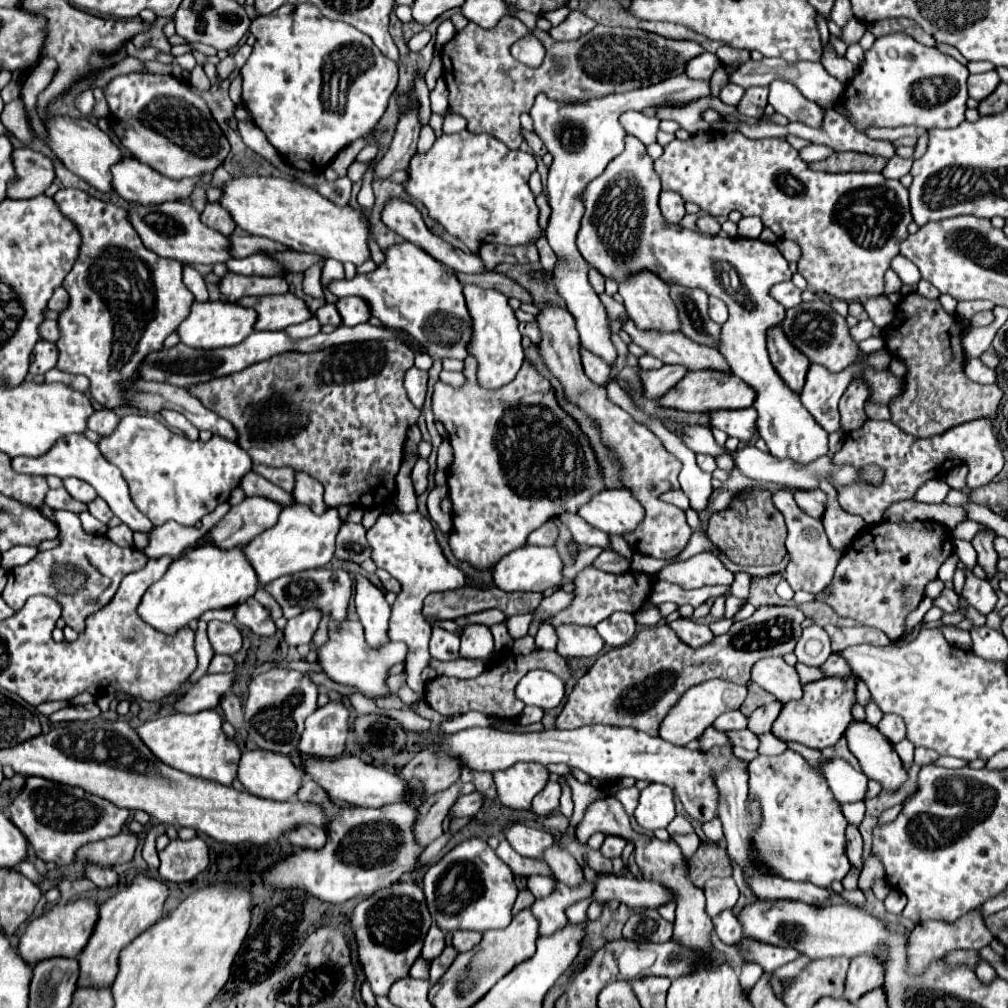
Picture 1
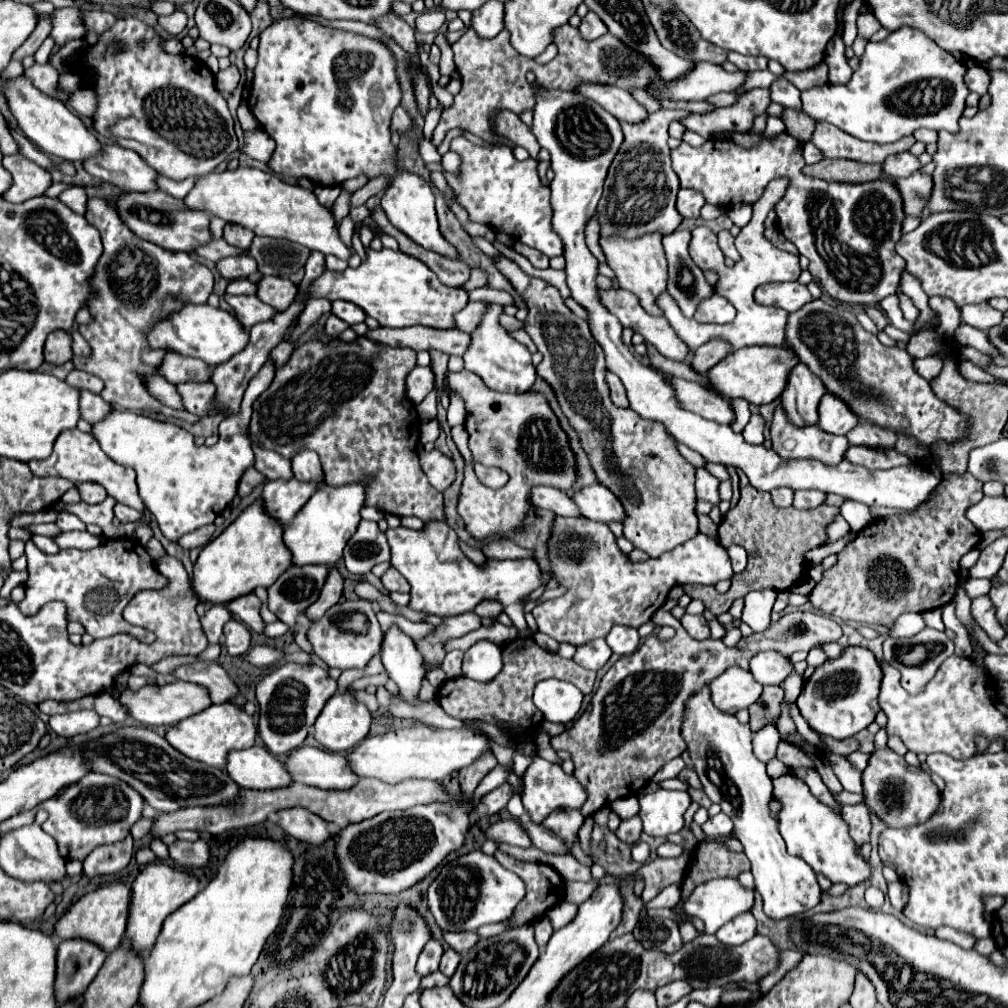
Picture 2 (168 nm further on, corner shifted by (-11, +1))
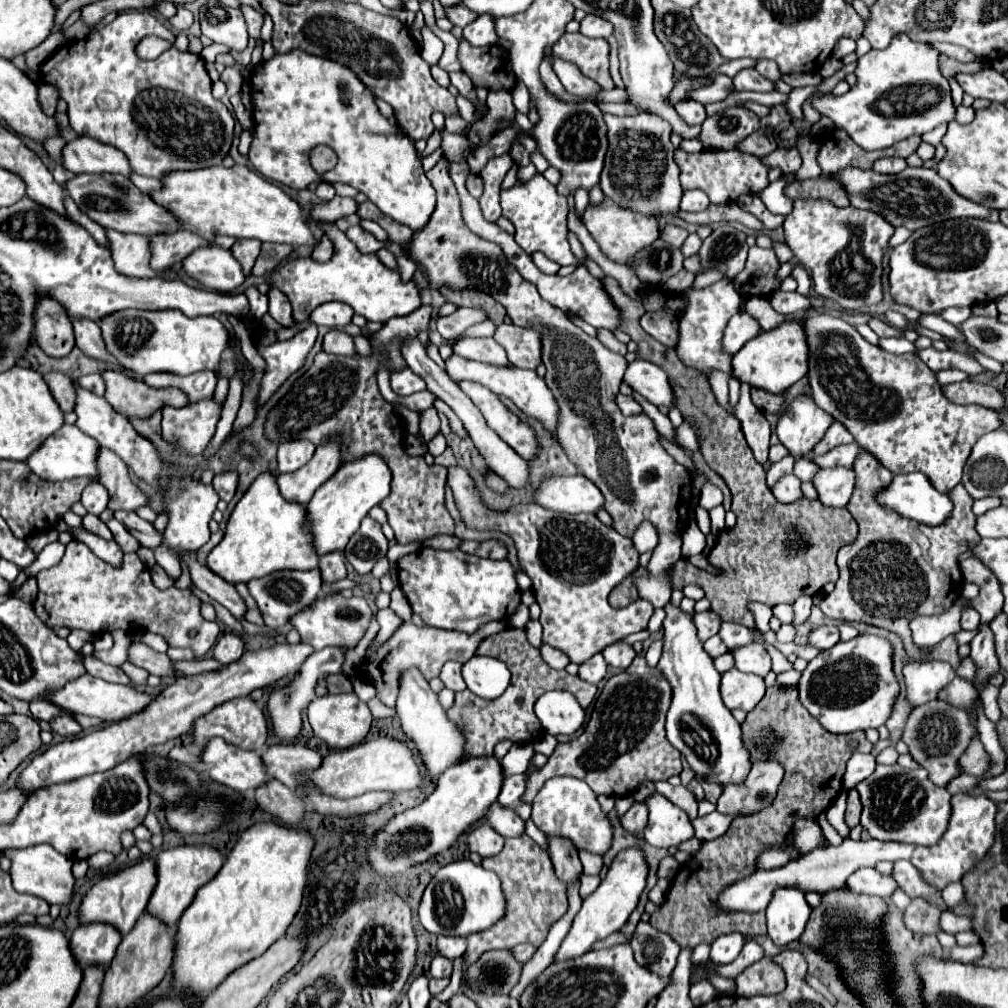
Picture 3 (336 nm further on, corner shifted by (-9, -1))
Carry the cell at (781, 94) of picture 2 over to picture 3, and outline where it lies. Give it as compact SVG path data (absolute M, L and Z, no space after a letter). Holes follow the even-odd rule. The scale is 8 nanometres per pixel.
M754 68L750 70L740 70L734 78L732 78L736 90L752 90L752 92L772 92L774 84L770 80L766 80L764 76L760 76Z

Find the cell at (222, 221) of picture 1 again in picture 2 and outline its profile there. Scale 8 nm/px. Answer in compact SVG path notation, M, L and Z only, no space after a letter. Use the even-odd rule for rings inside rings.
M236 224L224 226L224 240L228 244L234 244L234 246L240 246L242 250L248 250L252 238L254 238L254 232L248 232L248 228L240 228Z

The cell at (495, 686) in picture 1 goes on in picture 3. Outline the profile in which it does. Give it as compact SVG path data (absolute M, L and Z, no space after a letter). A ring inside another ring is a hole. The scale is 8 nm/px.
M506 628L498 634L492 634L490 638L484 638L478 644L476 655L491 656L506 662L508 670L512 672L512 682L510 682L508 690L492 702L478 698L476 694L472 694L468 690L456 694L456 704L448 710L448 716L466 734L466 750L464 750L466 758L468 756L482 756L482 754L490 756L496 742L500 742L504 738L508 738L512 742L522 742L522 740L532 742L532 740L536 740L542 734L542 724L538 722L538 718L534 714L534 702L544 692L550 692L550 690L572 692L582 708L588 708L592 704L596 692L598 692L598 688L594 684L588 684L588 682L580 680L578 676L570 676L566 670L550 668L542 660L540 650L534 648L526 640L524 628Z

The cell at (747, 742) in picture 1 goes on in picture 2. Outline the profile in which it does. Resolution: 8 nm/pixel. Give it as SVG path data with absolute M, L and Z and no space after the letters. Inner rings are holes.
M780 741L778 744L776 758L789 768L799 768L800 766L815 767L812 760L799 749L797 750L797 747L783 741Z

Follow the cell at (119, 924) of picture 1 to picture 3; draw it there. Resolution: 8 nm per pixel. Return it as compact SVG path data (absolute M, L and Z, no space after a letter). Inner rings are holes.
M194 844L194 846L176 846L170 850L162 850L156 856L158 864L158 884L150 896L146 912L162 918L168 924L180 920L182 912L192 904L198 888L208 884L224 864L224 856L218 848L208 844Z

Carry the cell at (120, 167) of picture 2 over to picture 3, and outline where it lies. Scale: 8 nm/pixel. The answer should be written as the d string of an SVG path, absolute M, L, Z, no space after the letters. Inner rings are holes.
M80 136L62 148L62 166L74 174L122 174L130 176L132 168L126 156L108 144Z

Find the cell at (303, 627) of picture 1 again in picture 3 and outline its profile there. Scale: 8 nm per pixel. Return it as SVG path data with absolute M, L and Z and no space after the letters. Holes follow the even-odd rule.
M336 550L336 554L324 554L320 556L320 572L324 582L336 582L346 578L346 560L344 552Z

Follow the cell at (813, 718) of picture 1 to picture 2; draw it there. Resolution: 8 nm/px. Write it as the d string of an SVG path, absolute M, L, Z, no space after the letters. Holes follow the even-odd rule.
M850 646L836 660L826 660L816 672L804 682L802 694L796 700L796 706L808 726L820 736L830 736L836 740L844 740L864 730L870 722L874 722L878 706L878 688L880 688L882 670L874 658L874 654L866 648Z

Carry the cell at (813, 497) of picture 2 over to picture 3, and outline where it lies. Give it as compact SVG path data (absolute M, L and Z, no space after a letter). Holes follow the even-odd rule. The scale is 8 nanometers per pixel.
M784 474L776 486L772 488L772 494L780 500L780 502L794 502L798 498L802 498L802 490L800 490L800 480L794 474Z

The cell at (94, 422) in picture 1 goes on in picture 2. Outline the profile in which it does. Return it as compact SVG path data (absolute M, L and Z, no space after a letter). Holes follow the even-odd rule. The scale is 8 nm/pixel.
M80 390L80 414L86 422L96 424L100 420L104 420L104 416L108 416L108 412L112 412L112 406L102 400L102 396L96 396L88 390Z

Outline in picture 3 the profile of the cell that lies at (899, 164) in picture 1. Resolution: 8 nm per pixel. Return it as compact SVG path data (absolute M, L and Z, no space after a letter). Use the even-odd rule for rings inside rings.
M894 156L894 158L880 158L880 160L874 162L872 168L878 174L898 174L898 172L902 172L906 168L906 160L898 158L898 156Z

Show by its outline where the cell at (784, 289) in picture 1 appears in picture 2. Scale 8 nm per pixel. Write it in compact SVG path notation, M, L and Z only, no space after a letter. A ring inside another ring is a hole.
M792 282L792 284L762 284L754 292L754 296L756 296L756 302L760 302L764 306L784 308L786 312L796 312L806 302L812 300L812 294L800 282Z

